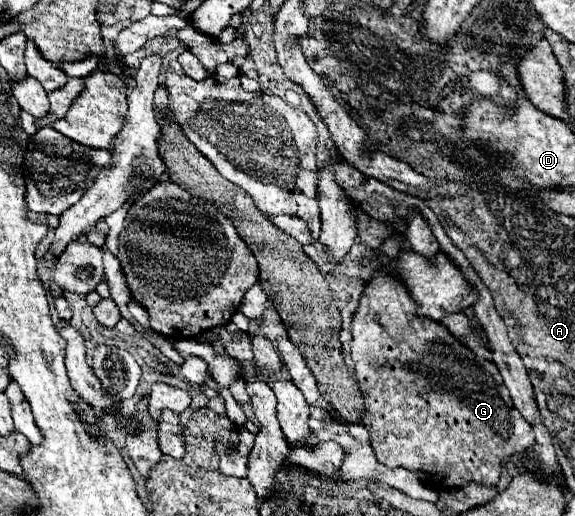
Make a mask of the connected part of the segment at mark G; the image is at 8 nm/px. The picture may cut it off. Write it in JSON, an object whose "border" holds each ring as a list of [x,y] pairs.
{"border":[[[377,272],[365,284],[351,332],[351,356],[365,400],[363,426],[369,430],[377,460],[387,468],[405,468],[425,486],[439,490],[463,488],[469,482],[495,486],[501,476],[501,460],[535,444],[533,428],[513,406],[497,366],[459,344],[439,322],[419,320],[415,316],[415,304],[407,300],[407,292],[399,288],[399,280],[391,274]]]}

